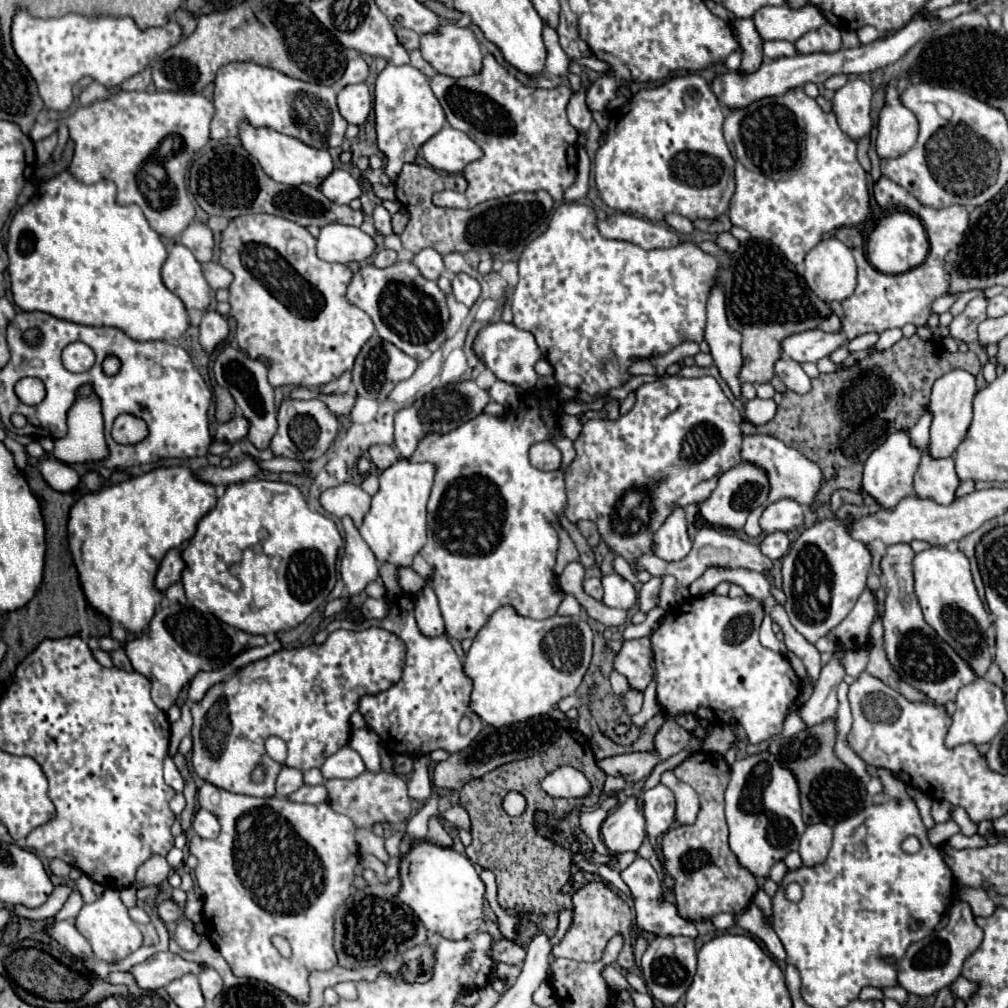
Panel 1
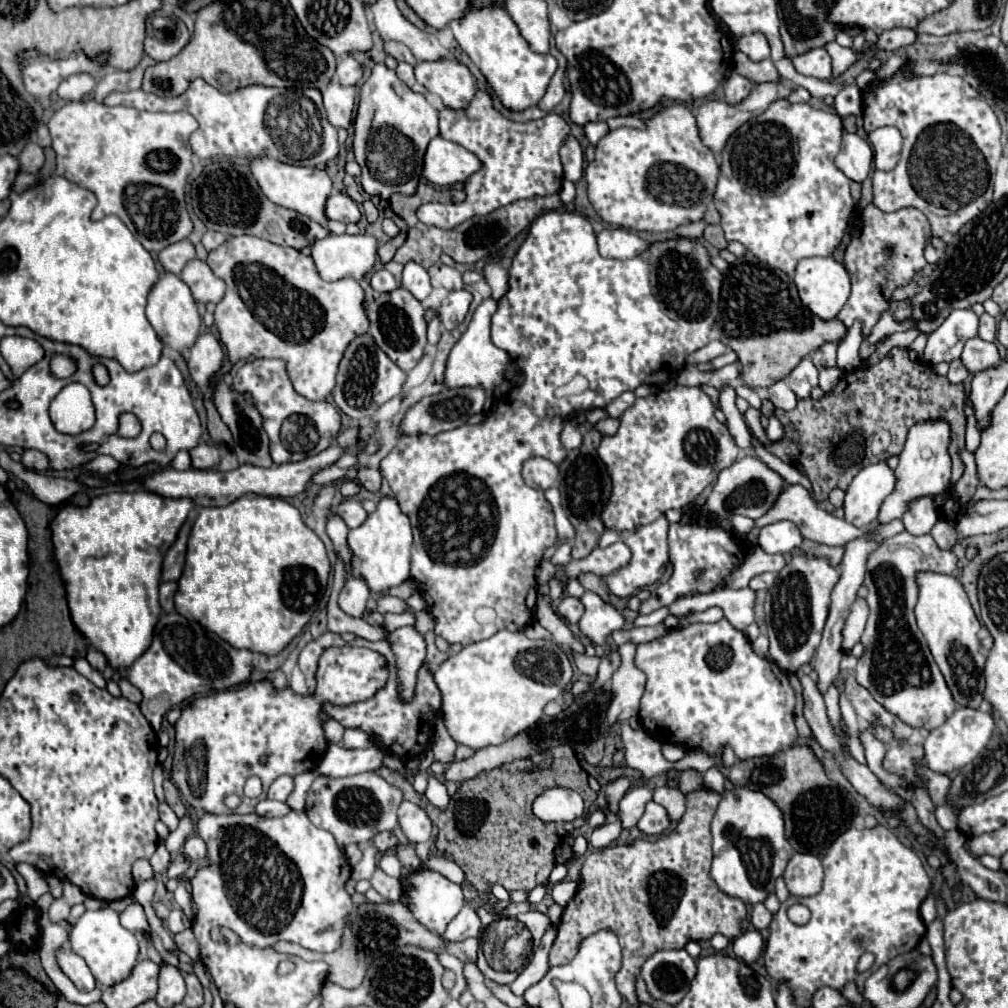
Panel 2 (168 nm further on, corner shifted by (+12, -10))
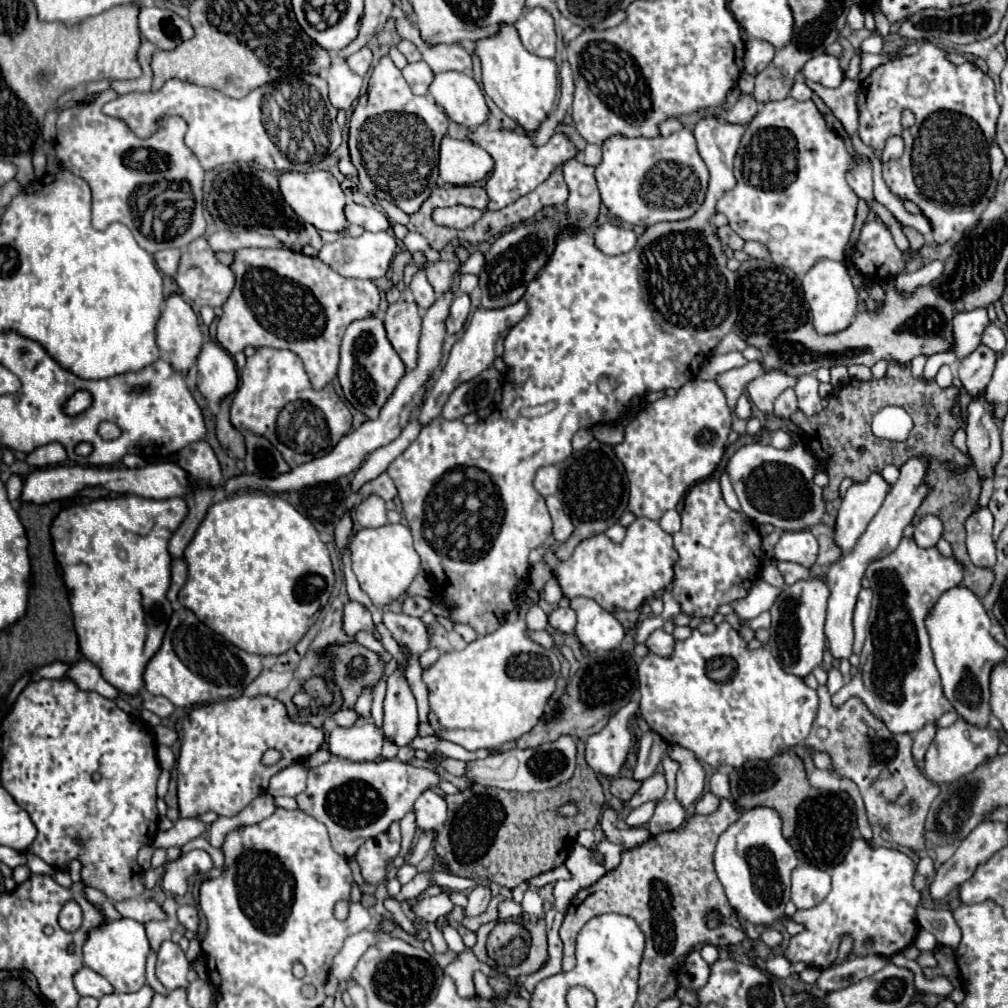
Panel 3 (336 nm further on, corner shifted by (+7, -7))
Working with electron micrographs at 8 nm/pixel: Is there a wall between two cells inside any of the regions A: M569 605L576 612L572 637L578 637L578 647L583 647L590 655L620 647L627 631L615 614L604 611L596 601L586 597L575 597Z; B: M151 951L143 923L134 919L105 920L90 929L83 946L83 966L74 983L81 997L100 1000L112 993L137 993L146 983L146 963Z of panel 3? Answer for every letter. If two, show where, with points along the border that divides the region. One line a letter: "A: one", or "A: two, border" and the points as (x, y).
A: one
B: two, border (83, 966), (88, 966), (100, 974), (115, 991)

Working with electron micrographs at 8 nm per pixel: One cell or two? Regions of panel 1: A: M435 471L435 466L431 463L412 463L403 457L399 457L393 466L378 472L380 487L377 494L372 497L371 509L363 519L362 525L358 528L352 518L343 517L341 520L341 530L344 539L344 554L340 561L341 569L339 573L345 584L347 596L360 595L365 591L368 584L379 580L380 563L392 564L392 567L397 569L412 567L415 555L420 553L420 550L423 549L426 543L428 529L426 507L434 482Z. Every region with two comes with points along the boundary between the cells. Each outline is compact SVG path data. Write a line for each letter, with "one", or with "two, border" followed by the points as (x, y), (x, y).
A: two, border (359, 528), (360, 535), (379, 563)

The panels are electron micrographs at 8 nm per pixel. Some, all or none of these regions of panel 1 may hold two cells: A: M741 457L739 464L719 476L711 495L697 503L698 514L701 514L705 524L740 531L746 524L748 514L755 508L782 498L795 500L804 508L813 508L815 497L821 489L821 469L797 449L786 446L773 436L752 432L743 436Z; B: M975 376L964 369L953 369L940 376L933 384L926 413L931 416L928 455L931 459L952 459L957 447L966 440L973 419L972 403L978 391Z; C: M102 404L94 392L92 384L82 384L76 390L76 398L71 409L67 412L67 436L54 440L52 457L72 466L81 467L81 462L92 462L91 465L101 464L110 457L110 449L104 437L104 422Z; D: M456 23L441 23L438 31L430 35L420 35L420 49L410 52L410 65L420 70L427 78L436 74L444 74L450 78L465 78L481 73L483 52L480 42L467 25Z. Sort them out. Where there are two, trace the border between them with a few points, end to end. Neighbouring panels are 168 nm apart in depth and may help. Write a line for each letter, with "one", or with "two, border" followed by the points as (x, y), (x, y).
A: two, border (742, 461), (752, 461), (766, 473), (769, 482), (768, 502)
B: one
C: one
D: two, border (420, 49), (422, 57), (438, 73)

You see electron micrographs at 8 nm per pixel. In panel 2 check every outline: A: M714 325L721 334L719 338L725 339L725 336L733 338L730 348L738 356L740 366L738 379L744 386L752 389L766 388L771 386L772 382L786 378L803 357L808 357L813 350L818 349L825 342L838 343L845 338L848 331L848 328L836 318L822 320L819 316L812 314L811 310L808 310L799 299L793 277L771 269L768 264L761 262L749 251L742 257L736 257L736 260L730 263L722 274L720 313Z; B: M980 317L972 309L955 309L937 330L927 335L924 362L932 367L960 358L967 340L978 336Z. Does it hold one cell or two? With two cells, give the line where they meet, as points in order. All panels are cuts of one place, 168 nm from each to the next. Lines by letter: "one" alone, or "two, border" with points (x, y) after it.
A: one
B: one

